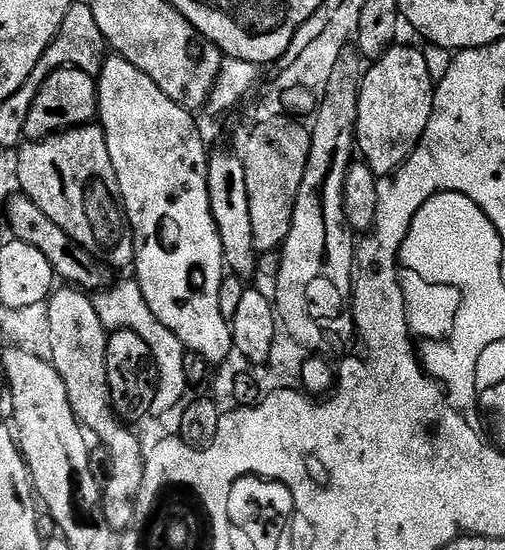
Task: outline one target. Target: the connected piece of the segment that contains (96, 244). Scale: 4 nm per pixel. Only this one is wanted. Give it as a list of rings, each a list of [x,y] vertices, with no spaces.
[[[101,126],[74,127],[47,139],[26,141],[17,148],[16,154],[21,194],[27,195],[44,217],[52,217],[72,241],[94,256],[107,251],[111,264],[131,262],[132,243],[127,238],[127,228],[118,227],[118,222],[124,219],[124,208],[118,198],[116,169],[112,169],[106,133]]]

